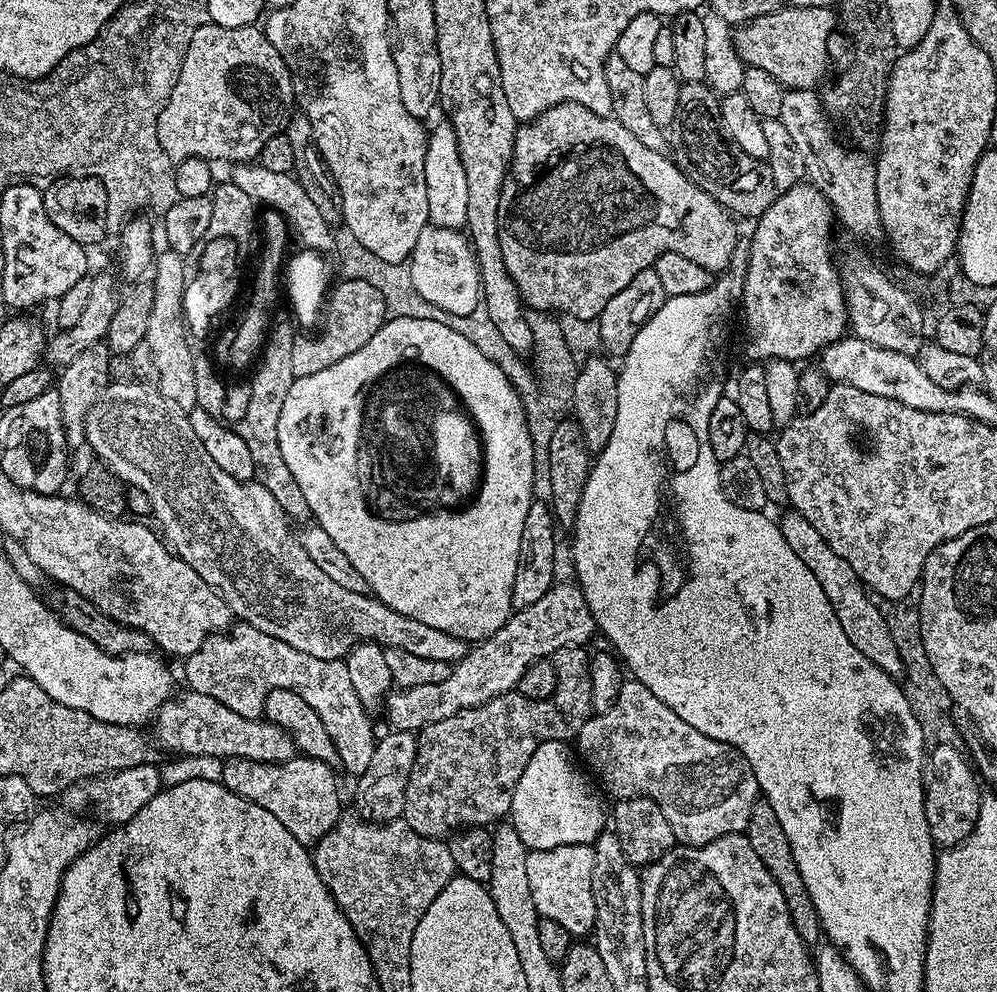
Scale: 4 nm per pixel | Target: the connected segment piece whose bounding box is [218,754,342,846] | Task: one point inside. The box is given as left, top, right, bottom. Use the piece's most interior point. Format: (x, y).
(302, 793)

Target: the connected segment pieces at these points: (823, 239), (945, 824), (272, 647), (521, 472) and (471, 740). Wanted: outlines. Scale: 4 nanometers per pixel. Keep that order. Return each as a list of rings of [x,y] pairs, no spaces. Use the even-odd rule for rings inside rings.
[[[801,182],[792,189],[781,191],[777,195],[776,200],[770,206],[770,210],[766,210],[766,214],[762,214],[755,221],[756,229],[752,232],[752,240],[750,239],[750,255],[748,258],[748,273],[744,279],[744,294],[742,297],[742,308],[744,304],[744,328],[748,331],[748,357],[752,362],[767,362],[770,360],[790,360],[793,362],[801,362],[800,360],[808,360],[823,352],[826,346],[830,346],[834,342],[843,340],[846,335],[848,323],[848,302],[844,298],[844,283],[840,281],[840,269],[837,261],[832,261],[832,252],[828,249],[828,239],[832,236],[832,216],[834,220],[834,209],[828,203],[824,193],[811,182]]]
[[[950,744],[933,747],[926,760],[924,778],[926,826],[930,826],[932,843],[941,849],[963,844],[978,822],[981,795],[981,781],[973,765],[966,759],[965,753],[959,747]]]
[[[236,622],[227,634],[208,636],[200,649],[186,657],[183,664],[187,687],[191,691],[218,698],[222,706],[234,710],[234,714],[242,714],[247,720],[264,716],[264,703],[272,690],[294,691],[322,718],[341,756],[343,771],[359,774],[370,766],[378,736],[372,733],[369,713],[354,692],[344,660],[323,660],[302,654],[302,650],[294,650],[294,646],[286,646],[286,642],[270,634],[262,634],[262,630],[254,626]]]
[[[421,314],[395,316],[385,320],[384,325],[378,330],[378,334],[374,334],[374,338],[370,338],[370,342],[366,342],[366,346],[362,346],[362,350],[354,350],[354,354],[350,354],[350,358],[342,358],[342,362],[334,362],[334,366],[326,366],[326,370],[321,370],[318,374],[310,374],[310,378],[293,379],[290,390],[282,402],[282,414],[278,414],[278,426],[276,427],[278,446],[282,448],[282,458],[286,458],[286,466],[290,470],[294,482],[298,482],[298,490],[302,490],[302,494],[310,506],[311,519],[320,524],[322,530],[326,530],[326,534],[330,534],[330,538],[334,538],[338,550],[342,550],[342,554],[346,554],[346,558],[350,558],[354,570],[358,570],[358,574],[362,574],[362,578],[366,578],[371,595],[375,599],[380,600],[390,610],[394,610],[398,614],[406,614],[406,618],[418,618],[418,622],[426,622],[426,626],[434,626],[434,630],[446,630],[446,634],[454,634],[459,640],[465,642],[479,642],[485,640],[487,636],[493,636],[508,621],[508,617],[514,611],[512,591],[514,590],[514,578],[518,570],[518,558],[522,546],[522,525],[526,523],[526,510],[530,510],[530,506],[534,503],[532,487],[536,473],[532,433],[528,431],[529,419],[526,415],[526,404],[525,401],[520,401],[515,386],[508,381],[509,373],[501,368],[496,361],[491,360],[489,356],[482,354],[480,347],[474,342],[470,342],[470,338],[465,338],[464,335],[458,334],[458,330],[450,330],[450,326],[432,321]],[[400,356],[420,356],[420,360],[428,360],[428,364],[436,364],[436,368],[440,368],[440,372],[444,372],[444,376],[448,376],[448,380],[452,380],[452,384],[456,384],[456,388],[460,388],[460,392],[464,392],[464,400],[468,400],[468,404],[472,404],[472,412],[476,412],[476,416],[480,416],[480,424],[484,424],[484,436],[488,436],[488,484],[484,484],[484,496],[480,496],[480,504],[476,504],[476,508],[472,508],[472,512],[464,512],[464,516],[436,516],[436,520],[428,520],[428,528],[412,528],[412,524],[408,524],[408,528],[392,528],[392,524],[376,524],[376,520],[372,520],[372,516],[368,516],[368,512],[364,512],[364,504],[360,504],[360,492],[356,492],[356,460],[352,460],[352,456],[356,456],[356,404],[361,403],[360,396],[356,396],[356,392],[360,392],[360,384],[364,384],[364,380],[372,380],[372,376],[376,376],[376,372],[384,372],[384,368],[388,368],[388,364],[396,364],[396,360],[400,360]]]
[[[569,646],[550,657],[554,674],[558,674],[558,686],[550,698],[527,700],[521,692],[503,692],[485,704],[458,710],[456,714],[450,714],[450,718],[442,718],[442,722],[434,722],[420,729],[416,737],[416,761],[404,787],[406,803],[402,814],[403,820],[416,834],[439,839],[458,827],[487,827],[509,815],[515,787],[531,755],[544,742],[575,741],[582,726],[594,714],[590,702],[589,653],[584,651],[583,647]]]

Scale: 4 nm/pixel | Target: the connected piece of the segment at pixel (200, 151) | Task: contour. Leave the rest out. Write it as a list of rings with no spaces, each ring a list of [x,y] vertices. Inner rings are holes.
[[[202,25],[194,30],[194,38],[190,38],[178,82],[162,114],[158,114],[158,142],[173,162],[185,160],[187,156],[202,156],[209,162],[252,162],[259,157],[266,142],[287,129],[295,104],[290,70],[282,54],[270,46],[263,27]]]

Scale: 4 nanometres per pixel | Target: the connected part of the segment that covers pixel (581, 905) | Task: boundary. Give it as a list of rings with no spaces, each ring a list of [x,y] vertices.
[[[593,845],[554,846],[553,849],[529,851],[526,858],[526,878],[530,878],[530,890],[538,914],[545,920],[559,922],[564,929],[570,930],[573,938],[584,938],[595,926],[594,895],[591,893],[591,870],[594,869]]]

